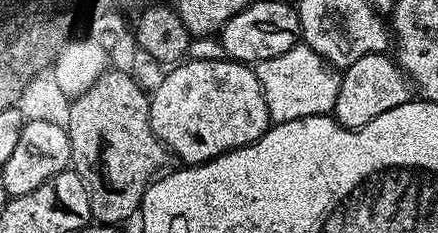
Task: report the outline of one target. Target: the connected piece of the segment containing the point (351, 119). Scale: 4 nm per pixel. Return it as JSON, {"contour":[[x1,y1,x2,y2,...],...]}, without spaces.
{"contour":[[378,50,371,54,363,54,356,62,351,62,341,72,341,85,339,86,339,98,335,98,335,106,331,113,334,120,342,128,362,128,379,114,387,114,387,110,395,110,395,106,403,106,411,98,411,81,402,72,392,55]]}

